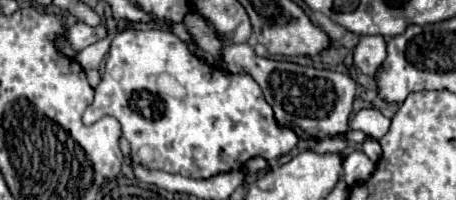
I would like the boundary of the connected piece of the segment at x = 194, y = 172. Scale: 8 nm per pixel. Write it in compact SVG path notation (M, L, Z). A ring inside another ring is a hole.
M125 30L113 38L105 74L95 88L95 100L87 108L87 112L84 112L82 120L84 124L90 125L106 114L121 122L123 136L131 144L133 164L197 180L211 178L219 172L241 170L243 164L253 156L261 156L269 162L277 160L279 156L291 152L299 142L297 134L291 128L281 128L275 122L271 106L265 102L261 88L249 74L227 74L219 68L207 66L187 50L183 40L179 40L171 32L161 30ZM161 72L171 74L181 86L185 86L187 98L159 94L155 88L155 78Z

